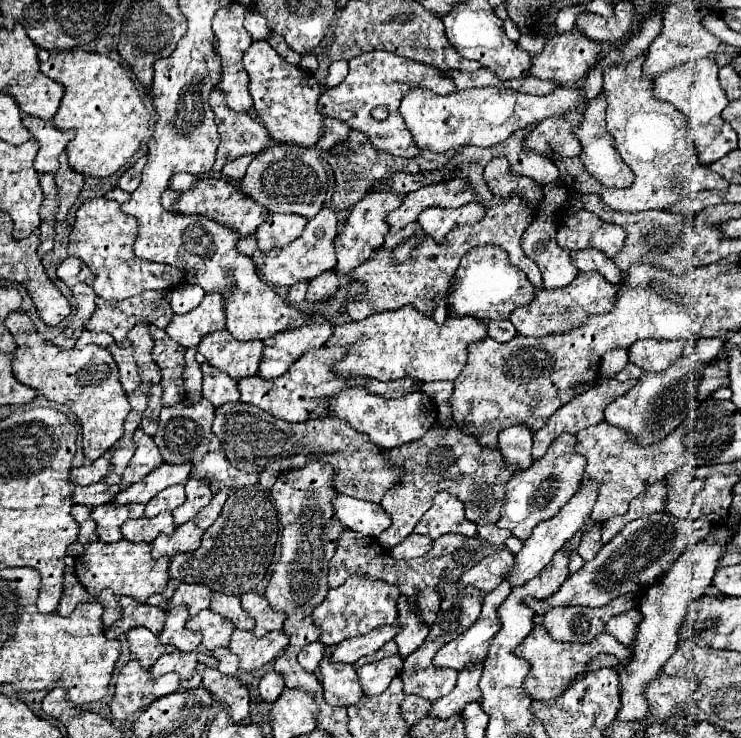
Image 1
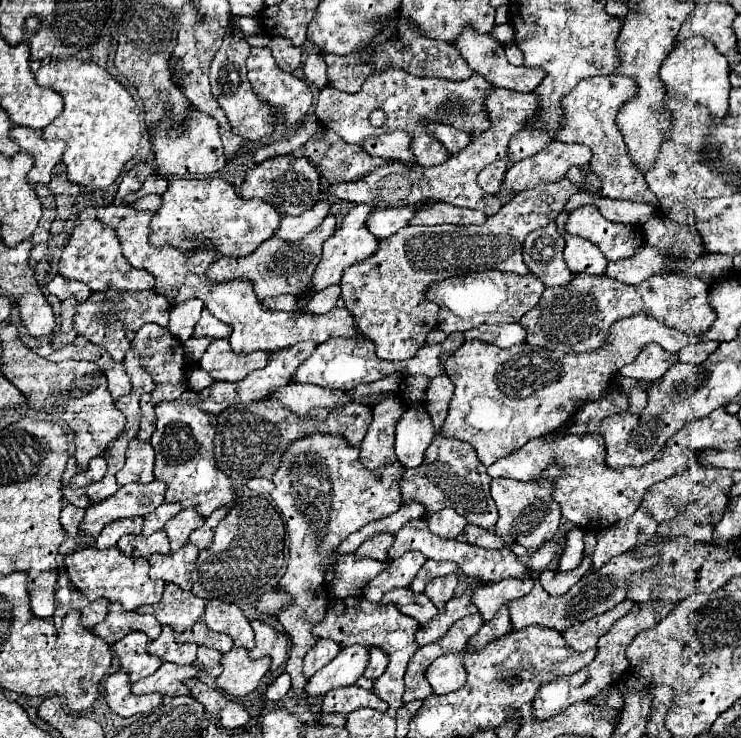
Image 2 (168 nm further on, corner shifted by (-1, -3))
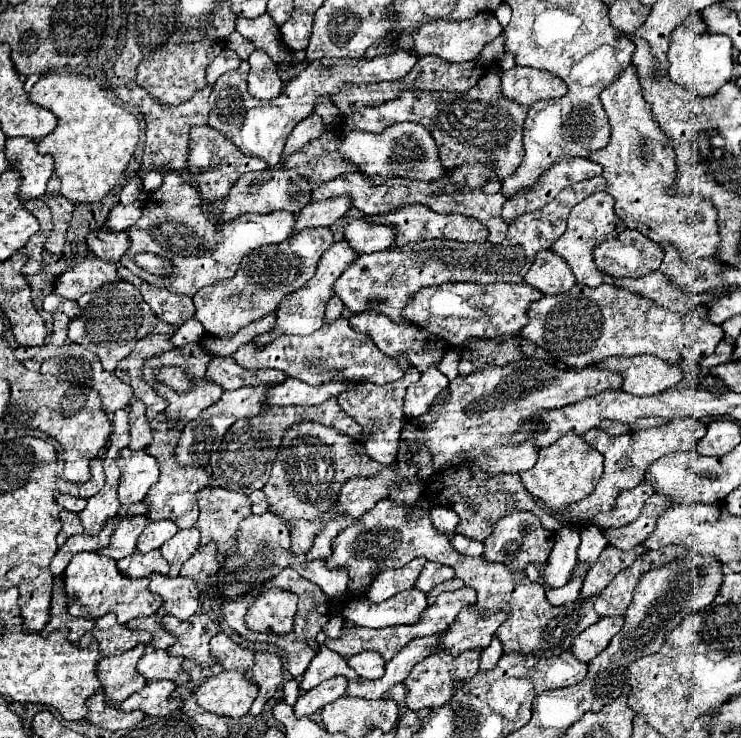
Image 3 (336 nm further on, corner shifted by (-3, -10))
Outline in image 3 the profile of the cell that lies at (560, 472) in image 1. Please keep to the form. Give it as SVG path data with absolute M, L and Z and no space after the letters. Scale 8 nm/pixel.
M511 512L509 516L505 516L505 520L499 520L493 534L485 540L485 550L483 550L483 558L489 562L501 562L505 564L509 570L525 570L527 564L533 566L543 566L551 554L553 548L553 532L543 530L541 522L537 516L533 516L531 512Z

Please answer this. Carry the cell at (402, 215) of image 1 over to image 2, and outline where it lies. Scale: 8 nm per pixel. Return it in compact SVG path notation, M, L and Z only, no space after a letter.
M413 203L413 205L405 205L405 207L393 207L393 209L391 207L375 209L367 219L367 227L377 239L391 237L397 229L405 227L423 205L425 203Z

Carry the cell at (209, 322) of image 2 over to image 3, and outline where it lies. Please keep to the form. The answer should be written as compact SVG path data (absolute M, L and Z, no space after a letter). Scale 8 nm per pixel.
M307 228L295 232L281 244L269 244L251 252L253 256L249 254L241 262L245 268L239 268L233 278L206 286L193 296L197 308L195 318L205 326L209 336L231 338L239 328L271 314L283 296L305 286L313 278L319 258L331 244L333 234L329 228Z

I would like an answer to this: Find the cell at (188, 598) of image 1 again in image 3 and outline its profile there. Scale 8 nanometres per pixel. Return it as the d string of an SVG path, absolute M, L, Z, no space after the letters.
M155 614L155 616L149 616L149 618L143 618L143 620L131 620L131 622L127 622L127 628L139 628L139 630L147 630L153 638L151 638L151 642L149 642L149 646L153 646L153 648L161 648L161 650L167 650L171 644L175 644L175 636L171 636L171 634L167 634L165 632L165 628L157 622L161 616L159 614Z

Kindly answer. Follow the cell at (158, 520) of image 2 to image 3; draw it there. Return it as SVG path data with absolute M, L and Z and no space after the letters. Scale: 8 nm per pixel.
M159 520L159 522L149 522L145 526L145 530L141 532L141 536L137 538L137 552L151 552L161 548L171 536L177 534L179 528L175 528L175 524L171 524L171 520Z

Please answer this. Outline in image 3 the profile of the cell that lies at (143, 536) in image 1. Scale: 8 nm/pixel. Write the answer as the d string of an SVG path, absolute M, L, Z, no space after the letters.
M159 550L147 552L147 554L135 552L135 554L119 560L117 568L121 574L125 574L129 578L145 578L145 576L151 576L155 572L159 572L159 574L169 572L169 564L167 564L167 560L163 560Z

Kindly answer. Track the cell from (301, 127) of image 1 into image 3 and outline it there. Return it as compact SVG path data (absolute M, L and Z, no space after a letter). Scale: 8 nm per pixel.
M255 50L247 62L251 64L251 72L247 78L247 90L253 98L271 100L283 92L283 82L277 74L277 64L261 50Z

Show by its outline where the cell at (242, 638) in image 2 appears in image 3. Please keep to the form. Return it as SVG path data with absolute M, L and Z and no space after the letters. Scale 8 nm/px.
M217 634L211 638L211 656L223 666L223 670L247 672L253 668L253 652L237 646L229 636Z

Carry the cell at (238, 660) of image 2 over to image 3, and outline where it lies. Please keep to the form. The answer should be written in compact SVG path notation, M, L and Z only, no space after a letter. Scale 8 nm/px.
M221 672L207 678L195 690L195 700L201 708L227 718L245 716L255 698L255 684L251 684L241 672Z

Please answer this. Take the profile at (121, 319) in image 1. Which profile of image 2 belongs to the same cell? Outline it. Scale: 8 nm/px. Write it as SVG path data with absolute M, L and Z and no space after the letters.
M113 289L95 291L85 303L77 305L75 329L79 335L89 339L91 343L103 345L115 361L121 361L125 357L125 351L129 349L135 333L145 323L157 323L161 327L167 327L169 311L171 311L171 305L169 305L167 297L163 297L155 291L135 291L135 293L121 293L121 295L113 295Z

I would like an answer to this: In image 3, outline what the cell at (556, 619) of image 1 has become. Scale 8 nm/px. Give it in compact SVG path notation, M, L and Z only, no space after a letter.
M623 616L599 618L595 624L591 624L573 640L571 646L573 656L589 664L599 652L603 652L609 646L611 638L621 630L621 626L623 626Z

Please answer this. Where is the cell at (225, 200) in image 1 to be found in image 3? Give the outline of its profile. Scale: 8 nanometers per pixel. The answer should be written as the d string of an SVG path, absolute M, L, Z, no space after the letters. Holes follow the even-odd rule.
M167 172L163 174L163 184L145 198L143 216L131 228L127 228L131 246L119 262L135 276L149 282L151 286L167 288L183 296L195 296L203 286L233 278L241 258L247 256L249 252L265 244L279 244L287 240L287 236L293 234L293 226L295 214L277 210L263 216L261 214L239 216L233 222L223 224L223 228L217 228L215 216L203 212L203 198L199 196L199 190L193 184L189 184L181 174ZM139 252L153 252L159 256L167 256L167 260L171 260L177 268L175 280L161 280L153 274L143 272L133 262L133 256Z

